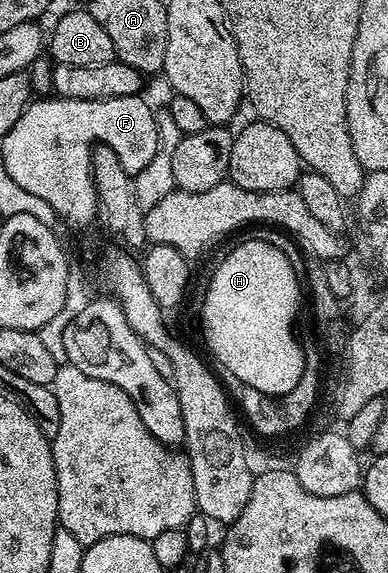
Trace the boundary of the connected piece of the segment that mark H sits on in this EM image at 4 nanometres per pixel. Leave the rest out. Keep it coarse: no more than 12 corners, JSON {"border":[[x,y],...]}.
{"border":[[267,239],[222,256],[207,339],[239,379],[299,379],[300,272]]}

